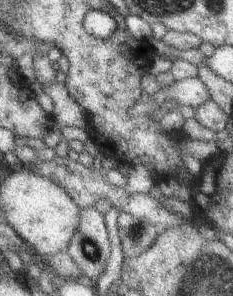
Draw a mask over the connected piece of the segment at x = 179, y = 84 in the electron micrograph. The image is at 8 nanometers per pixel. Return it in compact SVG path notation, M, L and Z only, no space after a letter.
M192 77L181 81L175 81L170 86L161 88L156 94L161 101L174 100L178 104L184 104L196 109L209 99L208 88L200 78Z

